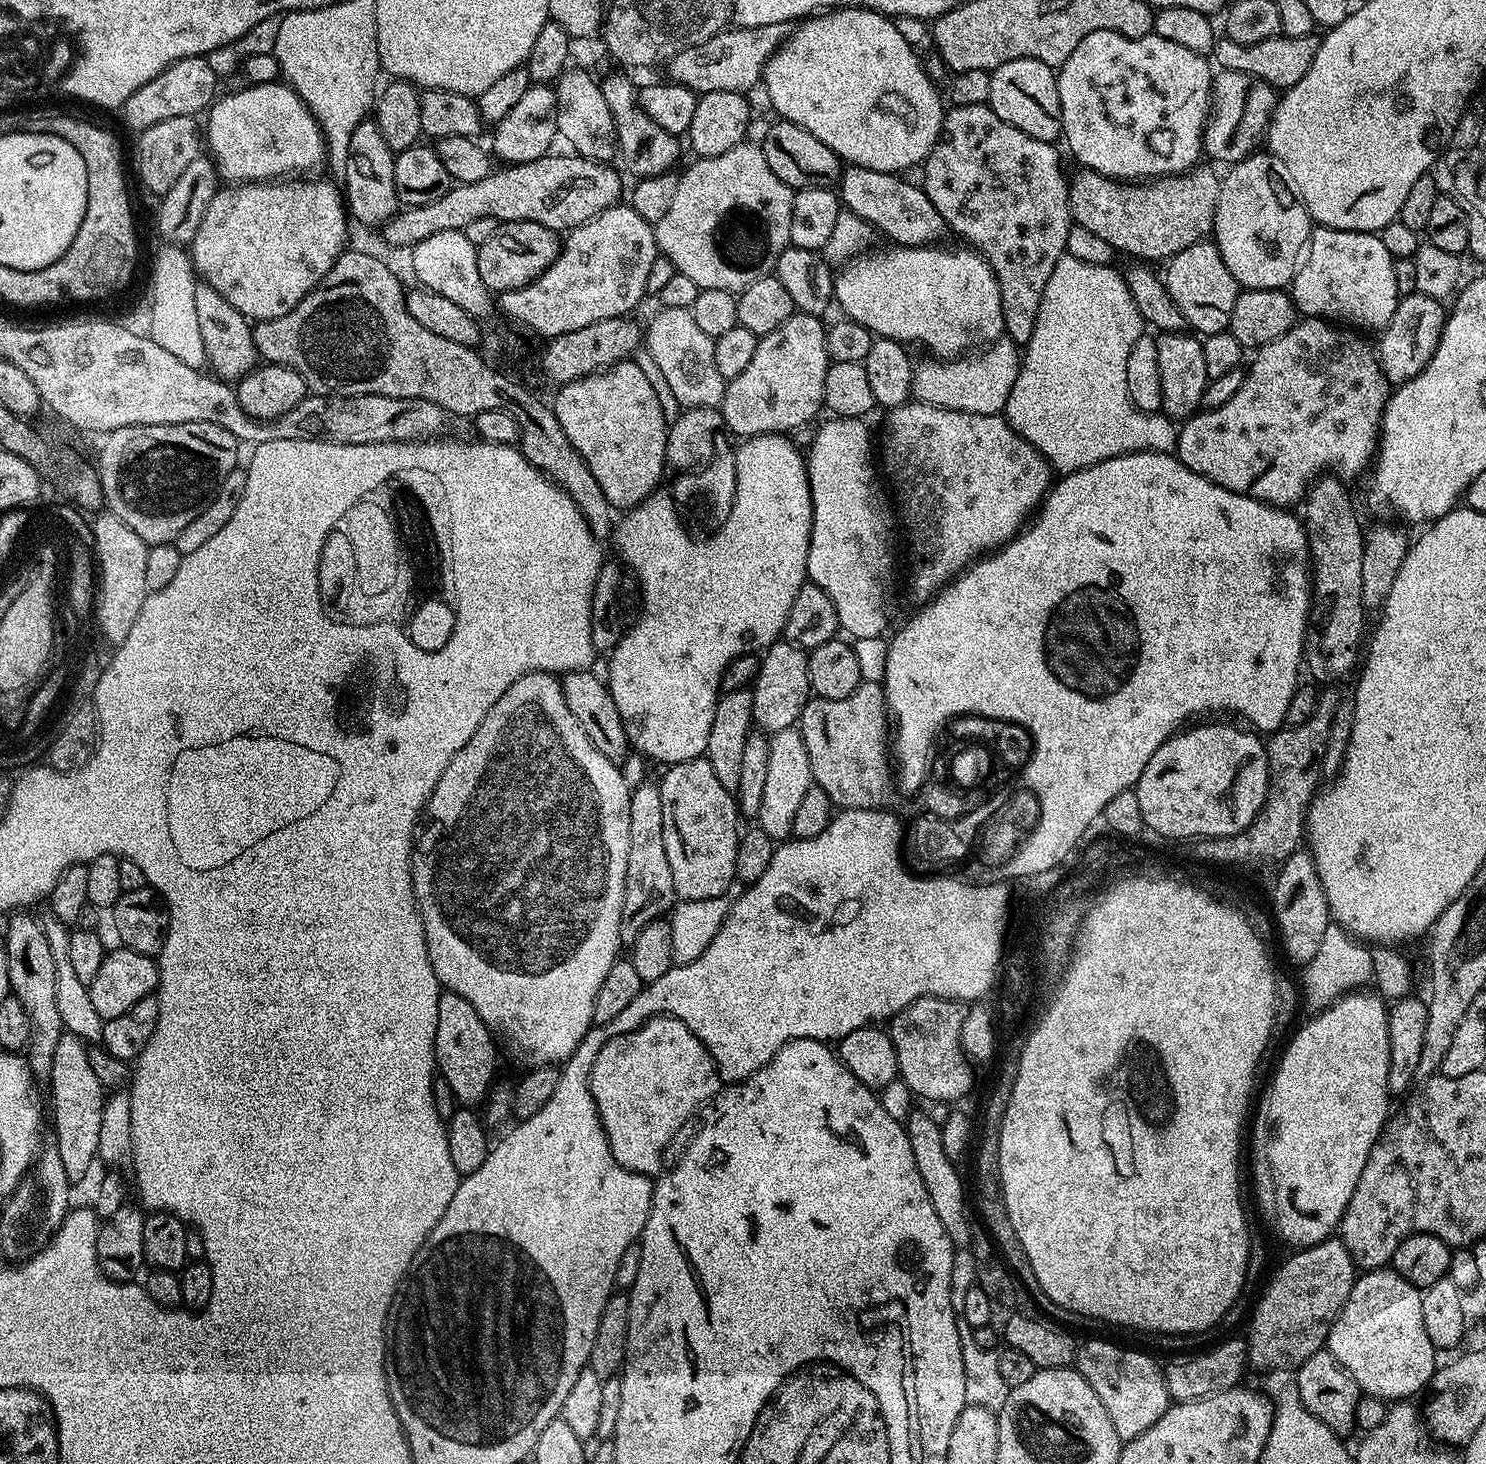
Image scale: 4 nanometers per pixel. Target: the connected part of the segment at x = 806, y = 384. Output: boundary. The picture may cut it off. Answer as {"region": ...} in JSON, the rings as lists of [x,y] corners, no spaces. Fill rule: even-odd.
{"region":[[[796,312],[789,320],[782,322],[778,330],[759,337],[756,341],[754,358],[750,358],[746,370],[742,370],[738,378],[725,383],[724,396],[718,405],[725,429],[740,436],[739,438],[747,438],[761,436],[767,432],[792,434],[795,428],[810,423],[824,408],[824,386],[829,363],[825,321],[819,316]]]}

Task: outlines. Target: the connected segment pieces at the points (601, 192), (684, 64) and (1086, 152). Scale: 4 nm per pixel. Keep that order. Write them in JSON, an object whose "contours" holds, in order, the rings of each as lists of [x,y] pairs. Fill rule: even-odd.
{"contours":[[[[577,154],[556,155],[497,167],[478,182],[457,183],[434,202],[417,208],[405,207],[383,225],[385,242],[392,248],[408,250],[438,231],[458,231],[478,218],[494,218],[501,222],[529,220],[551,228],[557,234],[564,234],[602,214],[602,210],[621,199],[621,173],[608,168],[612,166]]],[[[786,24],[761,28],[729,27],[698,46],[690,46],[674,54],[666,64],[667,79],[671,83],[686,86],[697,94],[714,90],[747,93],[748,88],[754,87],[755,84],[757,87],[761,83],[766,62],[779,50],[789,35],[790,28]]],[[[1094,30],[1094,34],[1086,34],[1078,46],[1074,46],[1074,54],[1066,58],[1066,62],[1058,69],[1056,85],[1060,99],[1060,130],[1063,143],[1068,143],[1074,159],[1080,163],[1081,169],[1108,176],[1111,180],[1121,182],[1148,182],[1161,176],[1179,176],[1199,165],[1204,151],[1204,123],[1212,106],[1212,82],[1214,68],[1208,56],[1199,56],[1194,50],[1186,50],[1186,46],[1178,46],[1178,42],[1166,42],[1166,38],[1155,34],[1142,38],[1126,38],[1114,30]]]]}

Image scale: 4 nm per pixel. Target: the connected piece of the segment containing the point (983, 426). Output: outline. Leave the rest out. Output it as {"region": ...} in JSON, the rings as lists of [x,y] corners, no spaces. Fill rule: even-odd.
{"region":[[[909,402],[907,404],[899,404],[898,407],[891,409],[887,413],[888,421],[884,424],[884,464],[882,460],[882,468],[888,471],[888,476],[892,479],[892,484],[896,487],[896,500],[900,503],[900,516],[904,519],[904,528],[908,531],[908,548],[912,551],[912,577],[908,580],[908,592],[914,599],[920,600],[919,602],[927,602],[940,591],[946,584],[952,583],[969,564],[980,559],[981,556],[997,549],[1003,548],[1009,540],[1012,540],[1017,532],[1024,527],[1026,521],[1035,513],[1036,509],[1040,507],[1043,499],[1048,494],[1048,489],[1052,487],[1054,483],[1054,469],[1049,464],[1048,459],[1045,458],[1041,452],[1034,446],[1030,446],[1030,442],[1026,442],[1020,435],[1015,432],[1010,425],[1008,425],[1007,419],[1003,415],[991,416],[990,414],[970,414],[969,412],[963,412],[962,410],[946,410],[945,408],[939,408],[933,404],[922,404],[919,402]]]}

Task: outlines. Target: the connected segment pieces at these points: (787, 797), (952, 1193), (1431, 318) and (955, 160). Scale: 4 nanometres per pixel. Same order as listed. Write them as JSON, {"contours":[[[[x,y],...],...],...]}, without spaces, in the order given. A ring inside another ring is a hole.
{"contours":[[[[796,726],[771,733],[768,745],[770,763],[766,787],[762,794],[762,810],[758,817],[758,827],[766,834],[770,834],[773,842],[783,842],[792,836],[794,817],[806,790],[814,786],[810,758],[806,755],[806,742],[802,742],[802,734]]],[[[913,1110],[906,1121],[910,1150],[914,1150],[914,1162],[918,1162],[918,1174],[922,1174],[922,1182],[926,1186],[926,1194],[930,1194],[930,1202],[934,1202],[934,1211],[953,1245],[964,1246],[971,1241],[973,1229],[968,1228],[968,1208],[964,1205],[964,1180],[960,1177],[957,1165],[946,1158],[946,1149],[942,1147],[942,1130],[934,1123],[924,1110]]],[[[1411,292],[1409,296],[1401,296],[1396,301],[1396,309],[1390,322],[1379,333],[1380,344],[1375,345],[1380,357],[1380,369],[1384,371],[1389,385],[1405,384],[1410,378],[1422,374],[1422,370],[1438,350],[1438,342],[1442,338],[1446,308],[1441,301],[1430,298],[1421,292]]],[[[987,104],[952,106],[944,113],[942,138],[936,141],[922,165],[922,187],[938,214],[942,214],[953,233],[965,236],[968,239],[965,241],[994,270],[1002,294],[1004,336],[1017,346],[1027,346],[1034,334],[1046,282],[1050,282],[1058,258],[1069,251],[1068,231],[1074,228],[1068,210],[1068,180],[1060,169],[1056,147],[1055,143],[1022,134],[1010,122],[1002,122]]]]}

